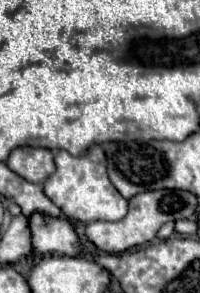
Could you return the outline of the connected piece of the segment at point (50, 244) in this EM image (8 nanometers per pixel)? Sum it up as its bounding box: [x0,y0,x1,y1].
[30,214,82,256]

